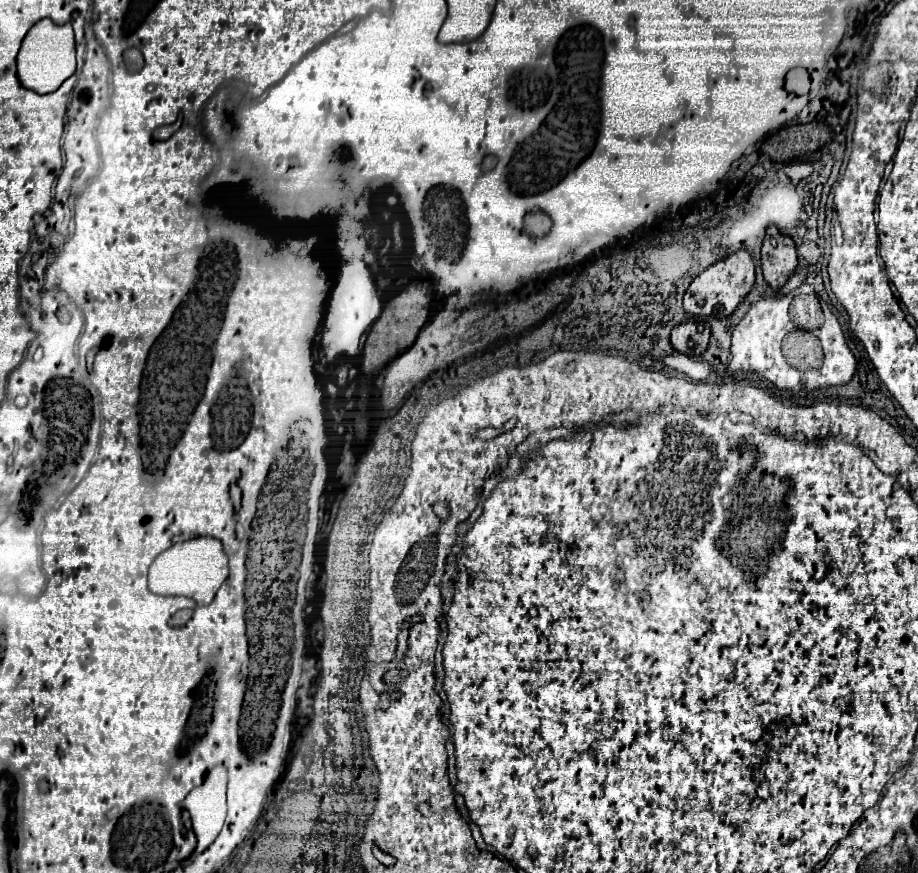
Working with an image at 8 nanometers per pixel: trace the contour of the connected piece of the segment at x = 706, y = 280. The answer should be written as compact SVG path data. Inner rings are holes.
M738 250L728 258L712 264L702 274L698 274L684 294L684 310L690 316L714 316L714 318L728 318L740 302L748 296L754 286L754 262L748 250Z

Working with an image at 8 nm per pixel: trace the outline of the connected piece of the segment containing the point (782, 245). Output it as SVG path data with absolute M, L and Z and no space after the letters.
M770 226L762 244L762 270L764 280L772 290L780 290L798 268L798 254L794 242L780 234L778 228Z

